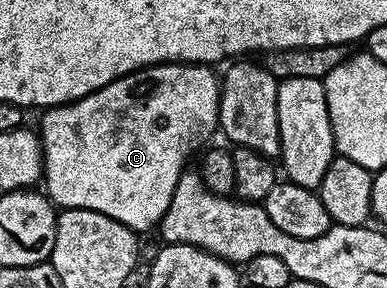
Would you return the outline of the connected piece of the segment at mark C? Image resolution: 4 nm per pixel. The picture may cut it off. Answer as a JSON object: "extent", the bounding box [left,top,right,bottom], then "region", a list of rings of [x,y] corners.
{"extent":[37,63,219,233],"region":[[[158,63],[155,67],[143,67],[139,71],[129,73],[120,79],[112,79],[109,85],[89,93],[75,103],[63,103],[60,107],[49,107],[42,112],[43,120],[37,126],[39,142],[43,145],[43,177],[42,182],[47,183],[45,194],[56,208],[80,207],[97,213],[105,213],[105,217],[113,217],[113,221],[121,221],[130,231],[144,233],[150,229],[158,228],[163,214],[169,209],[169,201],[173,197],[173,189],[177,181],[185,174],[187,162],[208,142],[211,134],[216,134],[219,122],[219,85],[218,74],[214,75],[210,66],[202,63]]]}

